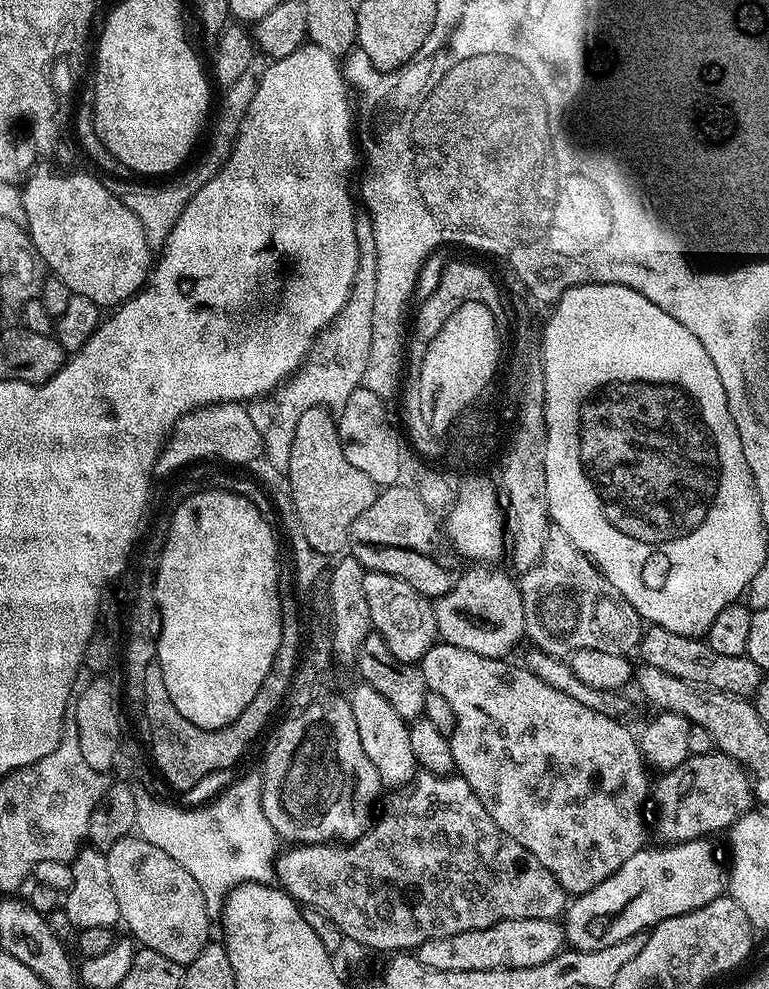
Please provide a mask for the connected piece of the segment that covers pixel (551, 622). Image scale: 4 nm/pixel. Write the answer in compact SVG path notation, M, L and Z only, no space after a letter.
M549 527L540 560L529 572L519 577L518 583L524 607L524 634L529 641L532 639L531 647L535 651L564 658L580 648L606 650L606 654L619 656L628 656L639 649L642 621L638 610L634 610L634 606L630 606L630 602L626 602L626 598L622 598L622 594L610 586L608 579L600 573L590 557L578 550L578 546L566 538L561 528Z

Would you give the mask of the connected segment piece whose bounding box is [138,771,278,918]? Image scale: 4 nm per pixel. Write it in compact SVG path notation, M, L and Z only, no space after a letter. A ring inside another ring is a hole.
M252 772L241 780L236 780L217 800L204 804L201 808L175 808L164 800L155 800L152 796L141 795L138 800L138 834L146 842L166 850L174 862L178 862L190 874L194 874L194 882L202 886L202 894L208 903L209 917L216 918L224 911L224 898L240 884L268 882L273 879L278 855L278 837L274 826L266 818L266 810L262 810L261 773Z

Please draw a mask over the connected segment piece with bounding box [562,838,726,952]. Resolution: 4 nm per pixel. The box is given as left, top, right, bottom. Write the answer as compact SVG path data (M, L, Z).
M711 839L682 840L668 842L664 848L641 848L634 858L626 858L622 866L606 882L594 886L586 894L575 897L567 905L562 917L564 939L577 952L590 950L606 950L606 946L614 946L617 942L626 942L626 938L639 936L656 927L666 918L674 918L686 914L690 910L698 910L726 892L726 868L720 865L716 857L716 848Z

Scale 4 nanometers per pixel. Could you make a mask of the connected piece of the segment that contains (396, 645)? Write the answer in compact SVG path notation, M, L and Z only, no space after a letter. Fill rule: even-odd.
M365 571L362 587L375 632L386 638L394 656L407 664L416 664L437 643L436 609L429 597L422 595L410 582L394 578L394 574Z

